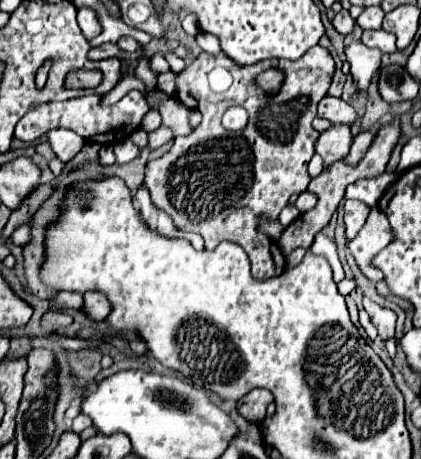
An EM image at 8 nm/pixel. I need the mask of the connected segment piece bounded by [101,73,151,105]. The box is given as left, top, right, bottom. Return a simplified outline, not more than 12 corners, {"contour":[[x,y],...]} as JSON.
{"contour":[[133,73],[124,77],[110,92],[103,96],[101,104],[114,104],[132,89],[147,89]]}

